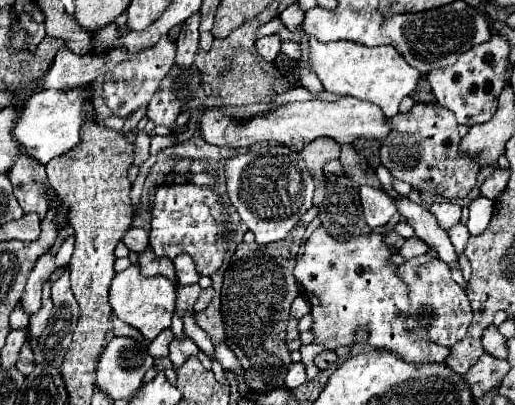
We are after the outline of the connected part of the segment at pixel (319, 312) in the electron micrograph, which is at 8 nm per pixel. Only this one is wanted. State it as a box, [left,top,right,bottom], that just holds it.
[295,226,449,364]

